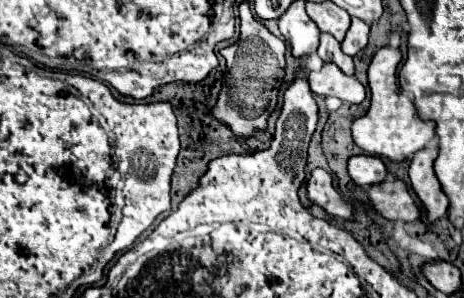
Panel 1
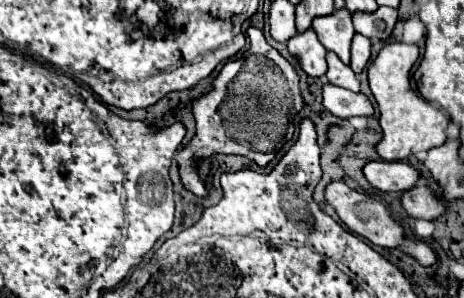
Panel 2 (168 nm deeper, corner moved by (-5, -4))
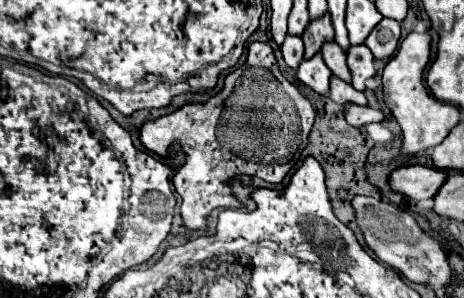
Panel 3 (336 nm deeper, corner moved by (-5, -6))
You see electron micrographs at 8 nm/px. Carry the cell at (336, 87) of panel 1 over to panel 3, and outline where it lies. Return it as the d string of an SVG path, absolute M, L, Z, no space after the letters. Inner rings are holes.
M352 102L344 104L344 118L350 126L364 126L370 122L380 122L384 114L380 110L374 110L370 106L356 106Z

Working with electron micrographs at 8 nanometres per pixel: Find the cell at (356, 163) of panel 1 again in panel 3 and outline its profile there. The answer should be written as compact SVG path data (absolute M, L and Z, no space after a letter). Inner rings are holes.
M400 166L390 174L388 184L392 186L394 192L404 194L412 200L430 200L444 184L444 180L446 174L438 168Z

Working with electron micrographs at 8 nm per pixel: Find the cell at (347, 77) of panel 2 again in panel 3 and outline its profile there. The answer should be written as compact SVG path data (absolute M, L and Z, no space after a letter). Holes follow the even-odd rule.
M334 74L330 78L330 98L334 102L338 102L340 106L344 102L354 102L354 104L360 104L360 106L366 104L366 98L364 98L362 92L358 92L356 88L352 88L348 82L340 82L340 78L336 78Z

